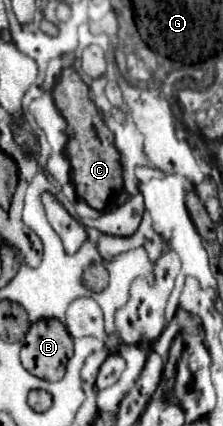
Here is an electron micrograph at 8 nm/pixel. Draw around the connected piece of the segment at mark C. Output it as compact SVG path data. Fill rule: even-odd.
M70 67L62 69L52 89L52 99L68 123L66 155L72 165L72 183L76 195L84 199L92 209L102 211L106 209L108 201L122 189L122 167L120 167L120 155L112 141L114 135L100 119L96 105L88 99L86 83L80 79L80 75L74 69Z

